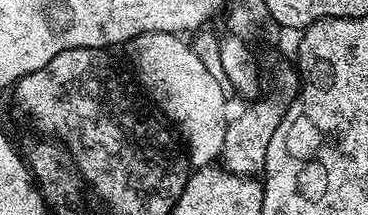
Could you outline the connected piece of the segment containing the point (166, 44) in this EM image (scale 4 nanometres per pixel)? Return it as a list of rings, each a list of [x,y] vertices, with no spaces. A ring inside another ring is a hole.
[[[143,33],[127,44],[129,63],[142,89],[162,111],[160,114],[172,124],[180,138],[181,135],[185,138],[188,162],[194,168],[207,167],[220,160],[221,151],[227,146],[226,88],[211,77],[192,45],[181,39],[184,38],[177,33]]]

